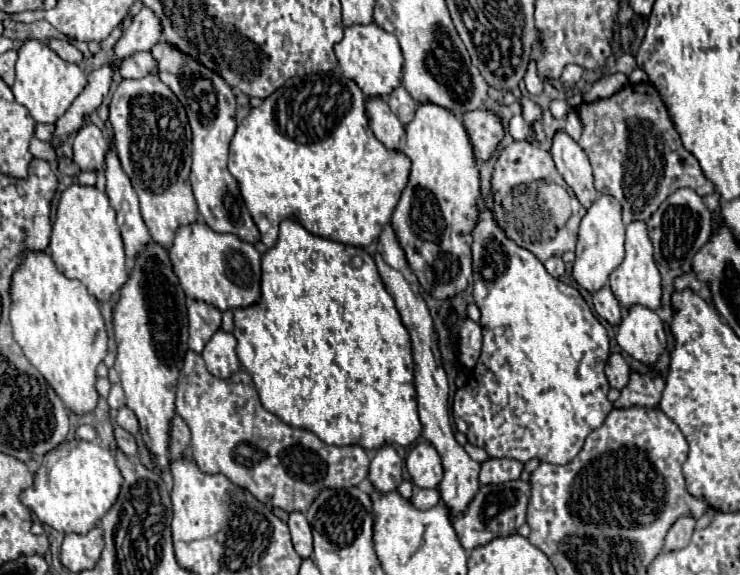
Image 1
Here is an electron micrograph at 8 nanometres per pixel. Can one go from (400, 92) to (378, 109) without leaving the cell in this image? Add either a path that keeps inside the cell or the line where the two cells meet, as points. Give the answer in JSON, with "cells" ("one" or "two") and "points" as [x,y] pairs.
{"cells":"two","points":[[385,98],[392,113],[405,126]]}

